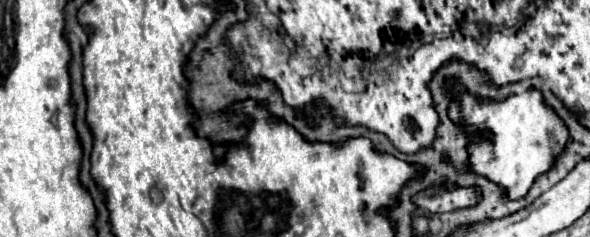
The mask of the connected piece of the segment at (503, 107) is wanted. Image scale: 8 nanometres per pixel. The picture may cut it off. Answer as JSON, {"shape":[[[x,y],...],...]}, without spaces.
{"shape":[[[534,88],[514,94],[504,102],[478,102],[472,94],[462,92],[450,106],[450,118],[468,128],[468,132],[474,132],[476,128],[492,130],[492,140],[470,144],[470,166],[474,172],[500,184],[512,200],[526,196],[532,182],[550,170],[552,162],[564,150],[568,140],[566,126],[554,114],[554,110],[544,104],[542,94]]]}

